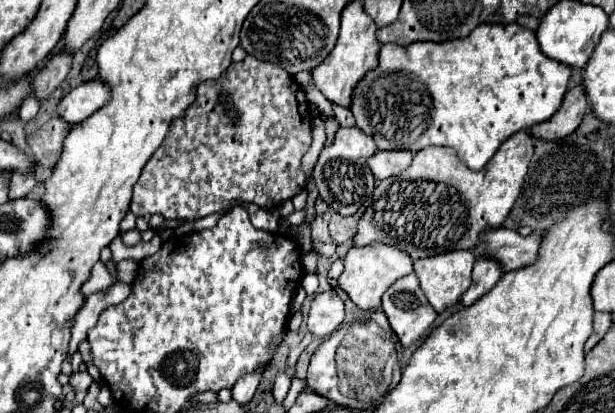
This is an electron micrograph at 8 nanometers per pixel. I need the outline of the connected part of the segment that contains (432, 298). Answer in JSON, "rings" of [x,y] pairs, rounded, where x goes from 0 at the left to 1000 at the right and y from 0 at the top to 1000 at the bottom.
{"rings":[[[728,610],[673,634],[683,697],[712,760],[745,736],[751,712],[764,697],[771,634],[774,625],[767,610]]]}

